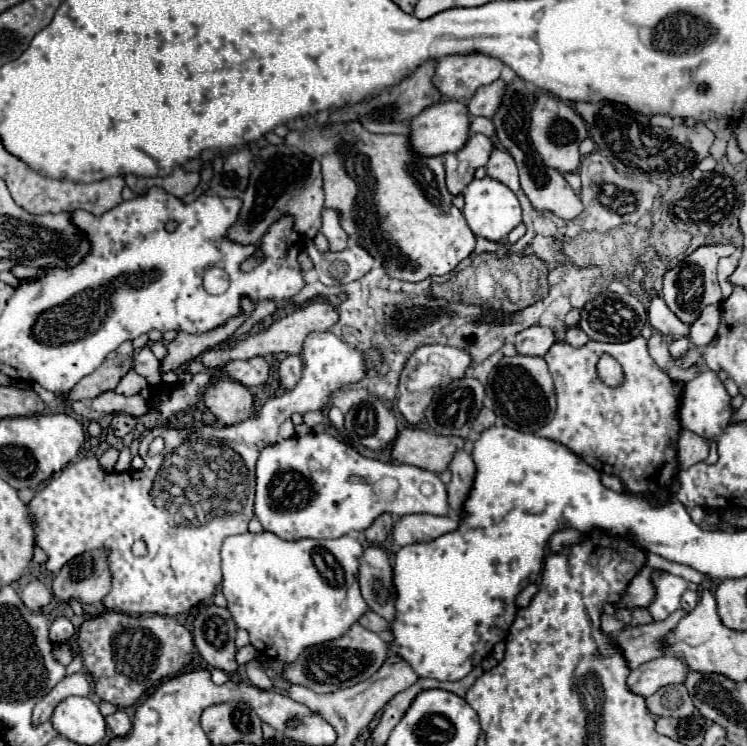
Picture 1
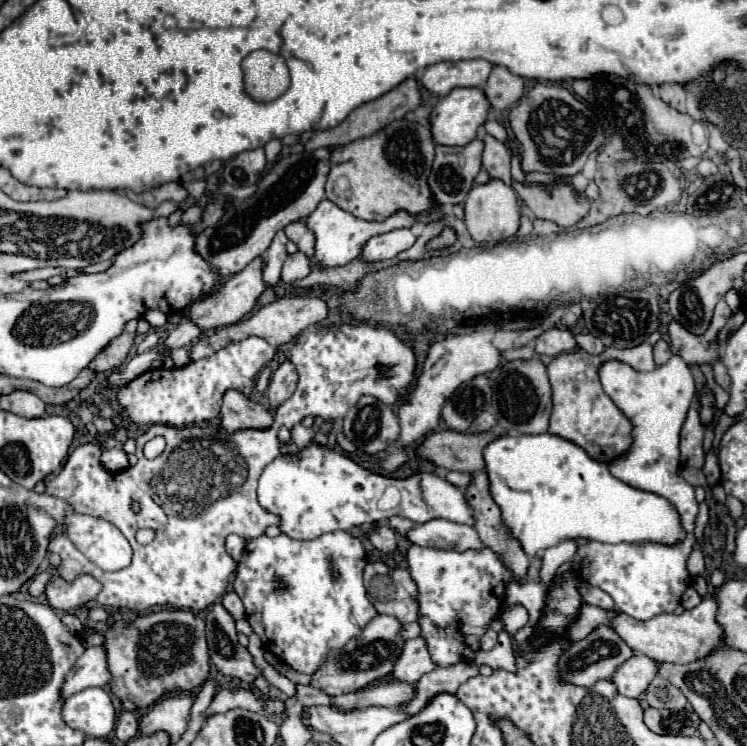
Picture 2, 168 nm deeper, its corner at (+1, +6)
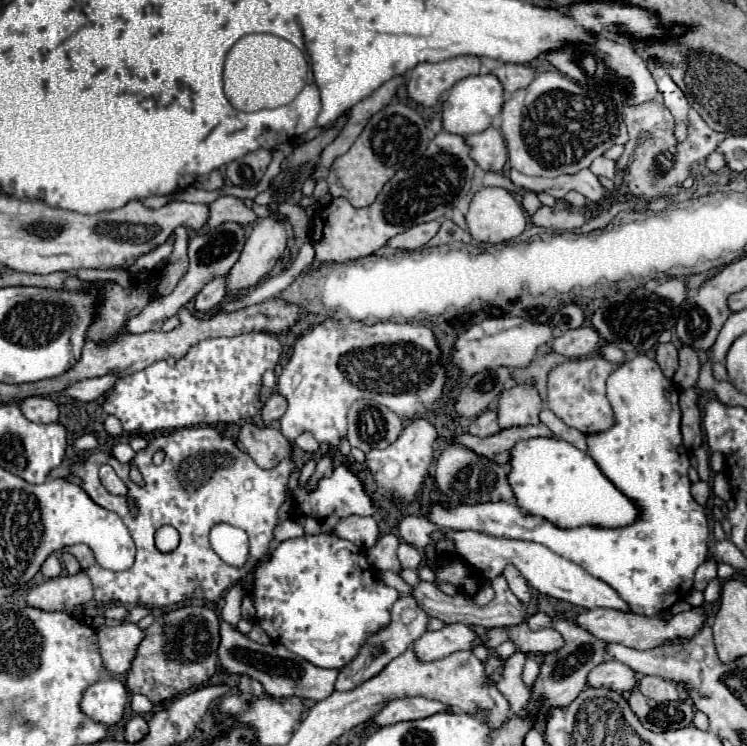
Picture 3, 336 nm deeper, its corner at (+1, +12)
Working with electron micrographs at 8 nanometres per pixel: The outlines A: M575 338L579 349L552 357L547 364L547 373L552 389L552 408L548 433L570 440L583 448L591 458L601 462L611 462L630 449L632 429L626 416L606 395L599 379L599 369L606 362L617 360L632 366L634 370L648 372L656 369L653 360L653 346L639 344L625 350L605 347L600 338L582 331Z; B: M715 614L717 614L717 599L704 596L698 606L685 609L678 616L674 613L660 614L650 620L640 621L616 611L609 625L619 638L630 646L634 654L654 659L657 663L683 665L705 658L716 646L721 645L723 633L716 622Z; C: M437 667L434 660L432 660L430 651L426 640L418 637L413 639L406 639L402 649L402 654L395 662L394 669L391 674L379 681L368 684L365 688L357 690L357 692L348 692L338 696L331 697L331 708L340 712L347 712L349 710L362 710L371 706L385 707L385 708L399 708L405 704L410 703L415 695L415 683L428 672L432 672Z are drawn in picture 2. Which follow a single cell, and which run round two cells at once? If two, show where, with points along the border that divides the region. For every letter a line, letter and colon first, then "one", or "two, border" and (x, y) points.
A: two, border (605, 347), (599, 354), (592, 354), (581, 348), (579, 349)
B: one
C: two, border (383, 678), (405, 680), (414, 683)

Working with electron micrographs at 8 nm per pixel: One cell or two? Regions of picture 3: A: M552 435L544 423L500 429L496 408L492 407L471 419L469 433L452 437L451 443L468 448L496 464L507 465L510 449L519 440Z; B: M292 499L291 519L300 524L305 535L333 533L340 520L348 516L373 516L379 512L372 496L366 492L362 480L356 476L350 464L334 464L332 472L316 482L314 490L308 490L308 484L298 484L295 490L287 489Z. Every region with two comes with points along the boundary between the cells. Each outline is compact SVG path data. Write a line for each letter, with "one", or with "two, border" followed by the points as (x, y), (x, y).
A: two, border (500, 429), (484, 436), (469, 433)
B: one

